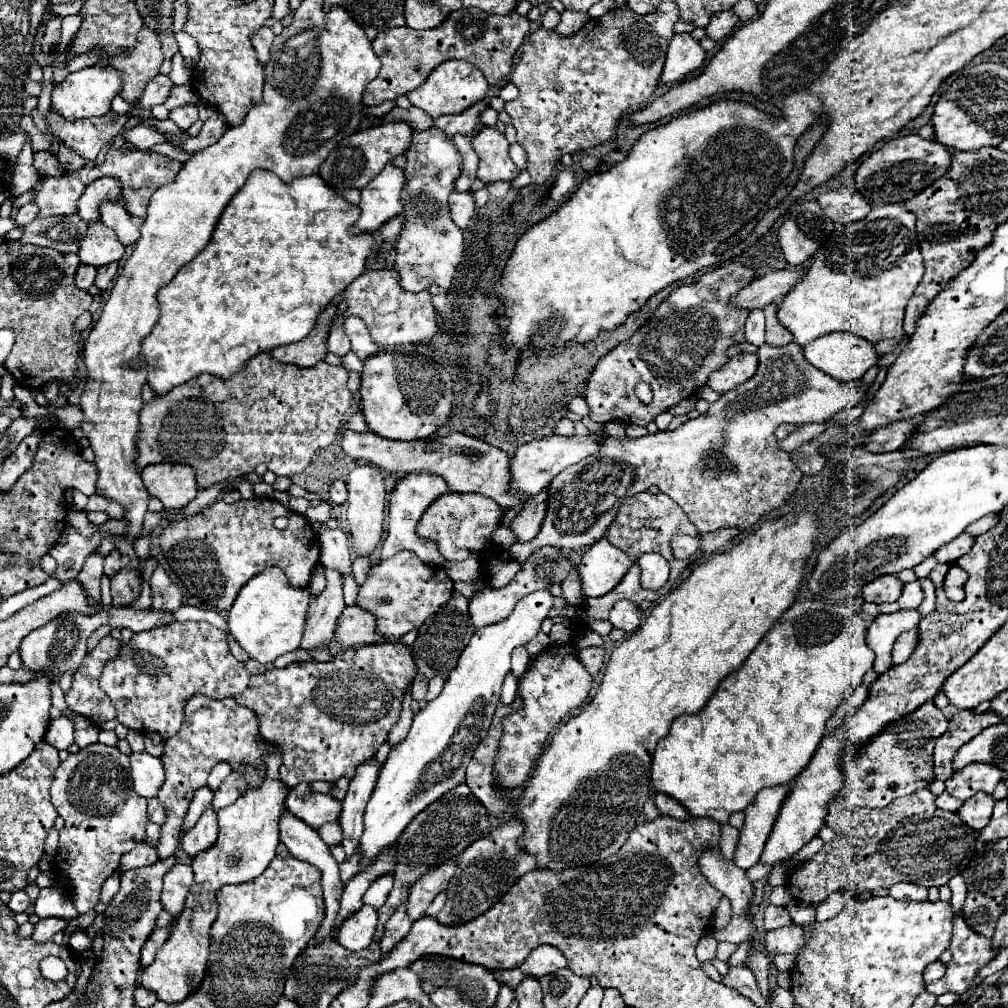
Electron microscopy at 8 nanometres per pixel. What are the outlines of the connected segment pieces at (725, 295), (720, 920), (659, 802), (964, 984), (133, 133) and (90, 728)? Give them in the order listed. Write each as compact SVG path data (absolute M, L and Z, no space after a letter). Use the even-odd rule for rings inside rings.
M725 263L705 273L697 283L675 289L641 329L597 361L583 395L589 405L591 421L607 423L617 419L645 427L659 413L691 397L693 389L703 387L709 375L725 365L727 347L745 339L743 323L749 311L733 309L729 297L753 277L755 273L749 267ZM639 381L647 381L653 389L653 401L649 405L641 403L635 395Z
M723 897L715 915L713 915L713 927L715 929L723 929L727 923L729 923L729 913L731 913L731 907L729 907L729 899Z
M657 793L655 795L655 805L657 805L657 809L663 815L671 815L671 817L681 819L681 821L689 821L691 819L689 811L679 801L673 799L673 797L669 797L669 795L665 795L665 793Z
M957 875L957 877L953 877L947 885L949 885L951 891L953 891L949 903L951 903L953 913L955 913L955 917L953 917L953 937L951 937L951 945L949 945L949 951L953 953L953 957L951 957L951 961L947 963L945 975L943 975L939 981L933 981L933 983L929 983L929 985L925 987L929 993L933 993L933 995L937 995L937 997L943 995L943 993L949 993L949 991L951 991L951 993L957 993L957 995L963 995L963 993L969 989L969 985L973 983L973 979L977 977L979 969L985 967L991 959L995 959L997 953L999 953L999 951L993 947L991 939L987 939L987 937L983 937L981 933L975 933L973 929L969 929L969 925L967 925L965 919L963 919L963 901L965 901L965 897L967 897L963 877Z
M147 125L131 127L131 129L123 131L123 137L125 137L135 149L151 149L153 145L165 141L165 135L157 133L153 127L147 127Z
M73 715L73 723L75 723L75 743L79 747L87 747L97 741L99 727L93 721L89 721L83 715Z

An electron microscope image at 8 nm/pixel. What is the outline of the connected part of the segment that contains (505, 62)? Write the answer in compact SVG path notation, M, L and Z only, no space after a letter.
M475 7L459 9L449 15L439 27L417 31L411 27L393 27L379 33L373 39L373 49L381 59L381 71L377 79L373 79L363 93L363 103L373 107L383 101L397 99L399 95L407 95L417 89L427 75L447 59L461 59L477 67L485 73L485 79L491 87L497 87L511 71L517 49L523 45L527 33L531 29L531 21L515 11L507 15L489 15Z

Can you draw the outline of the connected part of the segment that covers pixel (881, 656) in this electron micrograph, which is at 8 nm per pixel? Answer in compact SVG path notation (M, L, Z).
M895 611L889 615L877 615L867 629L867 645L875 651L875 665L877 673L885 673L891 667L891 649L895 639L909 629L919 625L921 617L917 611Z

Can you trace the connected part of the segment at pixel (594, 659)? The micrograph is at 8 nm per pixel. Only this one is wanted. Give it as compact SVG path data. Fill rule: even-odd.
M587 647L587 649L579 651L579 661L585 665L585 669L589 671L591 677L595 677L601 671L603 655L605 655L603 647Z

